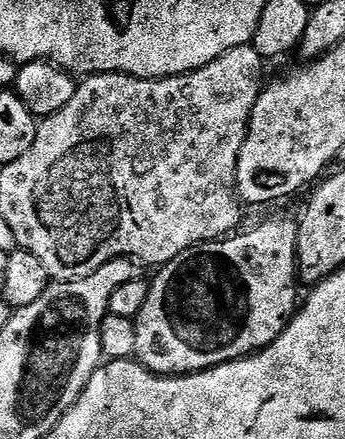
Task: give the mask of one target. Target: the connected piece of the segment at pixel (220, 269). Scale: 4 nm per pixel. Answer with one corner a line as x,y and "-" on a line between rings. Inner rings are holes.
277,216
274,220
263,221
258,228
253,228
250,232
241,230
220,240
206,240
203,244
193,244
171,262
160,265
156,269
157,277
152,277
147,300
143,302
143,310
139,310
139,314
135,317
133,326
135,344
132,355
137,363
144,366
147,371
154,372
156,376
189,376
192,372
206,372
209,368
220,364
226,364
232,360
242,360
244,356
251,356
255,352
260,352
267,345
273,344
279,338
285,325
289,323
299,304
299,296
297,300
299,277
295,267
297,225
298,221
294,217
292,220
289,216

